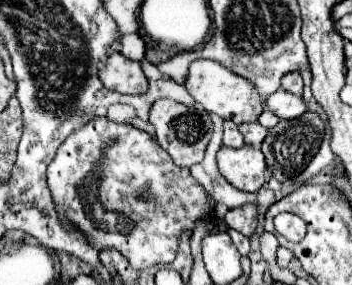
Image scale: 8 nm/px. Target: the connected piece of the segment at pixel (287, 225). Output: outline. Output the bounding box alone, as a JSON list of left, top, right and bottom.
[275,214,307,240]

